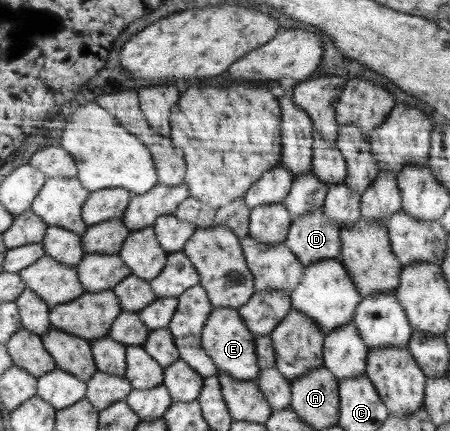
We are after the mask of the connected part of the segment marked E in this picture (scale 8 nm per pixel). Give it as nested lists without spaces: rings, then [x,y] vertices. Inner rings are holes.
[[[217,308],[211,312],[207,322],[203,325],[201,346],[207,352],[207,356],[216,363],[217,370],[229,374],[235,380],[257,380],[260,376],[255,356],[256,337],[249,332],[245,322],[241,320],[238,309]]]

